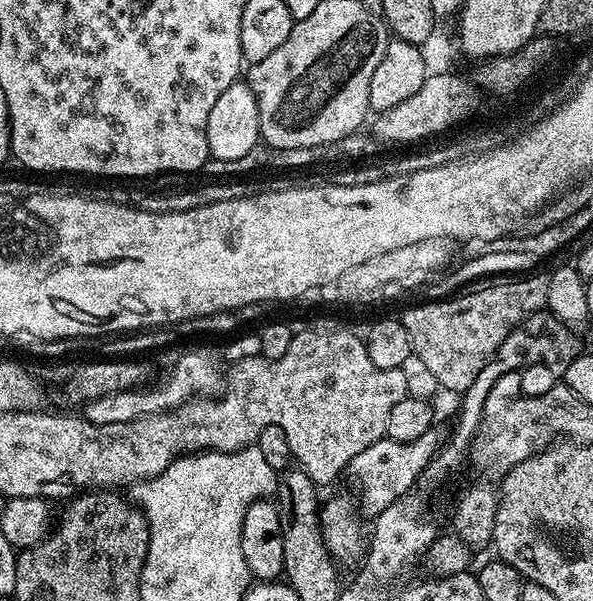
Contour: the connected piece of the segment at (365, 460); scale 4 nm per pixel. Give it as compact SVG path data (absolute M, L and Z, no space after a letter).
M429 432L418 436L418 440L409 442L399 442L387 436L380 438L370 448L358 452L354 456L350 467L350 474L356 477L356 482L360 485L360 502L358 498L358 510L365 519L374 520L390 504L394 504L400 498L409 493L408 490L420 480L424 469L438 453L438 441L436 442L435 433Z

